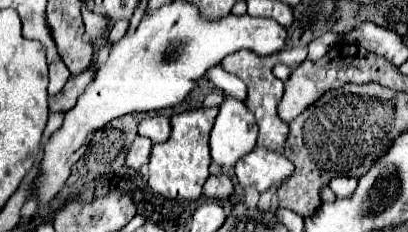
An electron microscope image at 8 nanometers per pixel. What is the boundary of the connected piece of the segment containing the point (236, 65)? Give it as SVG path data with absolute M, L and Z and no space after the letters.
M244 49L244 51L236 51L236 53L228 55L222 61L222 67L224 67L224 71L234 73L236 77L240 77L246 83L246 87L248 87L246 107L254 113L258 129L260 129L258 131L258 147L284 153L284 143L286 143L286 137L288 137L288 123L284 123L278 117L278 113L276 113L276 107L278 107L278 103L282 99L282 91L284 91L284 83L272 73L272 69L274 69L276 63L282 63L282 53L260 57L254 51Z

